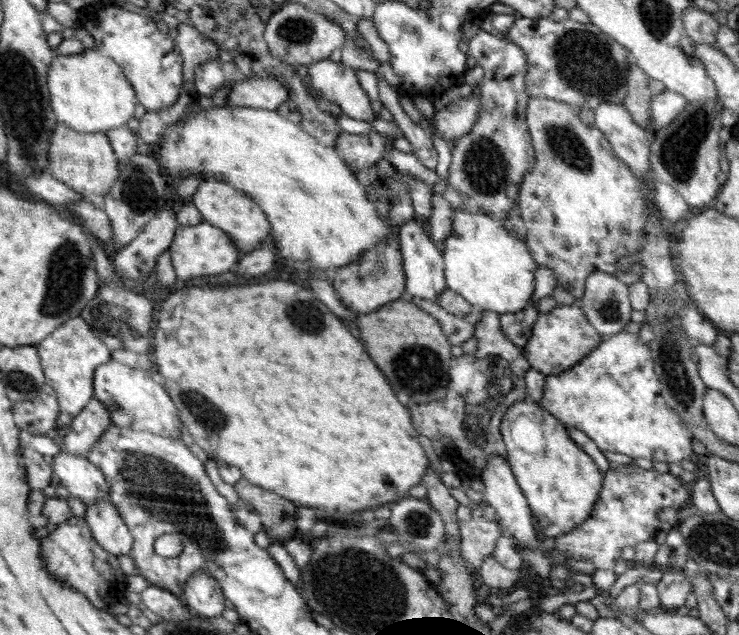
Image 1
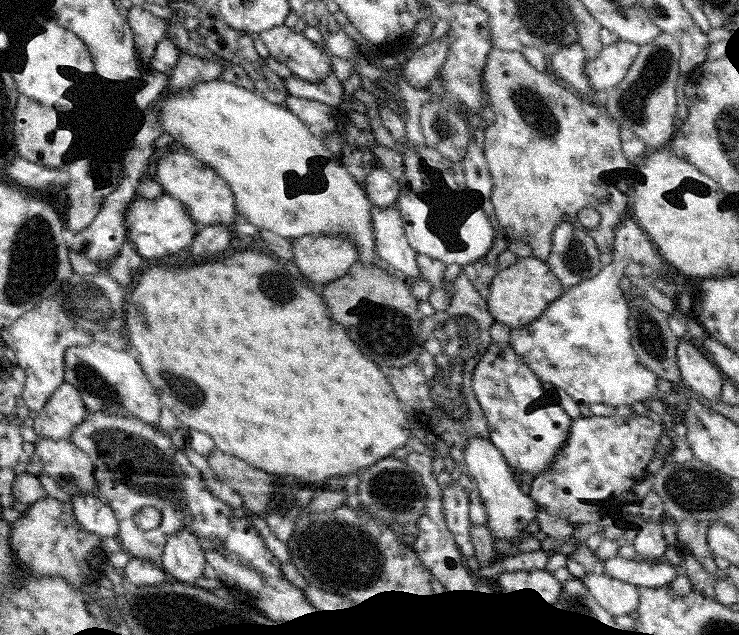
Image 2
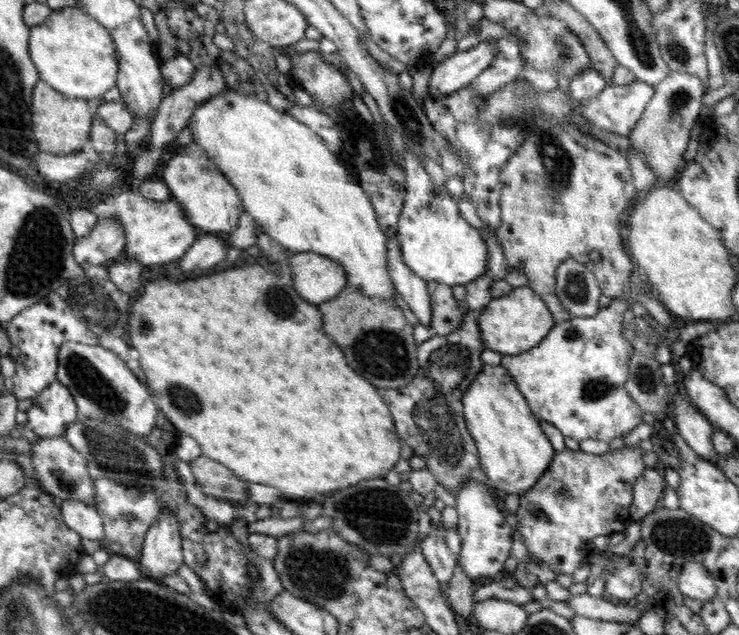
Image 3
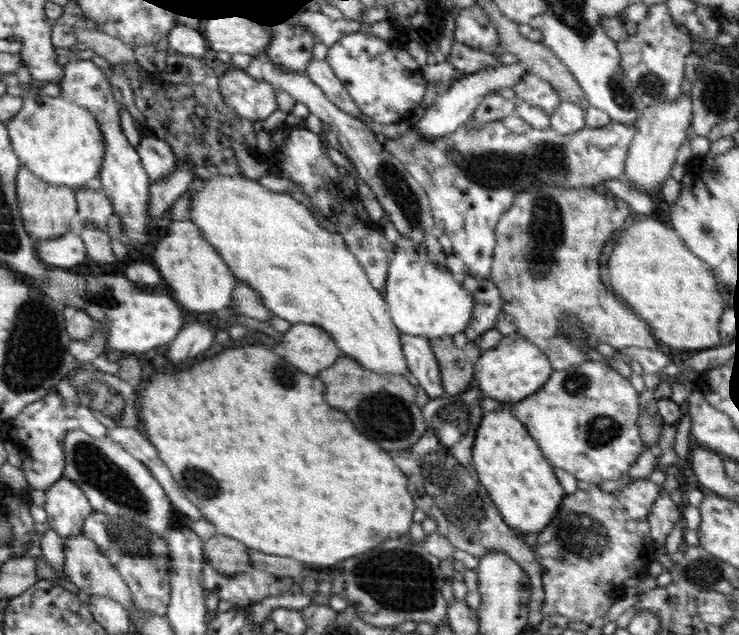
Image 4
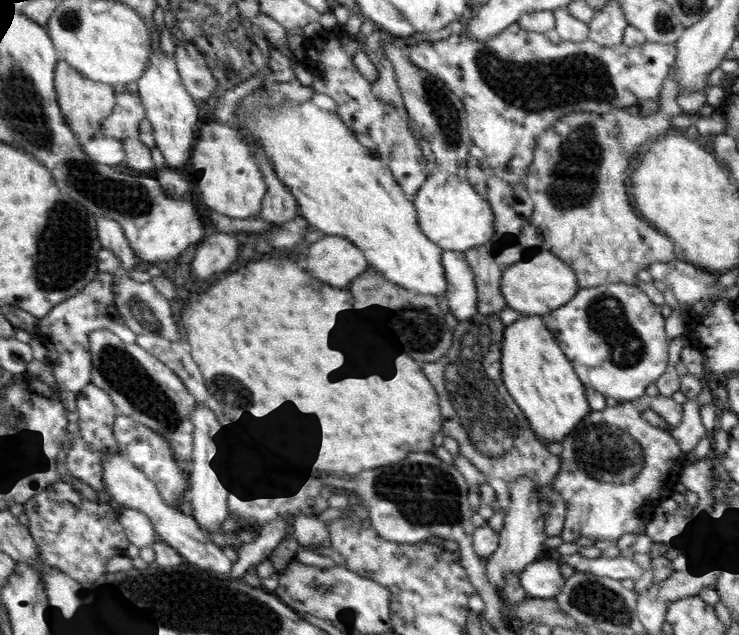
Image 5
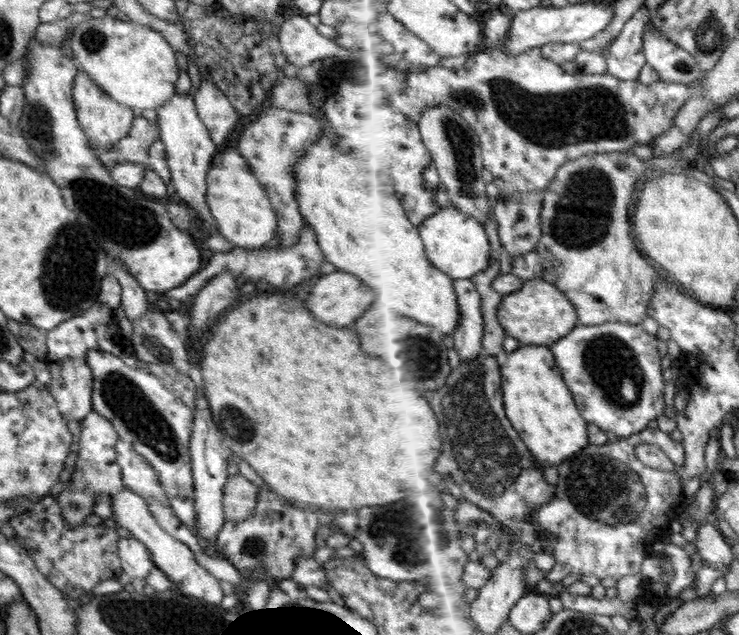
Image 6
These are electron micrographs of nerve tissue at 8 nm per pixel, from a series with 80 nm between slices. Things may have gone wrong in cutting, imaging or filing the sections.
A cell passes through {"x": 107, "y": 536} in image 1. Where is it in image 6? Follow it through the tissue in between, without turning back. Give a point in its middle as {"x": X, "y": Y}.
{"x": 137, "y": 562}

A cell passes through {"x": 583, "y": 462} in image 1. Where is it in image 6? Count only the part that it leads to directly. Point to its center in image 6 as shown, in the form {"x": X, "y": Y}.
{"x": 537, "y": 402}

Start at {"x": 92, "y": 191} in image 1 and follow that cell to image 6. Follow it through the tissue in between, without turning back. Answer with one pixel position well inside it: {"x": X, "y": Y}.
{"x": 105, "y": 122}

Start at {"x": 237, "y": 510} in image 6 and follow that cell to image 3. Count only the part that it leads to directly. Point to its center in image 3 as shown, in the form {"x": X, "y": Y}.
{"x": 214, "y": 478}

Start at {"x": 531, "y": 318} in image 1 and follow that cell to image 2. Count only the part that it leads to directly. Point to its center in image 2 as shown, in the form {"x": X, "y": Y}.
{"x": 480, "y": 272}

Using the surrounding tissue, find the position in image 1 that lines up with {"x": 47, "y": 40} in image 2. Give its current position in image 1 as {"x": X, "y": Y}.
{"x": 92, "y": 63}

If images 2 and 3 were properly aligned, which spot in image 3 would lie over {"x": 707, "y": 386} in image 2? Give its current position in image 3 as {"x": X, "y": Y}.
{"x": 696, "y": 432}

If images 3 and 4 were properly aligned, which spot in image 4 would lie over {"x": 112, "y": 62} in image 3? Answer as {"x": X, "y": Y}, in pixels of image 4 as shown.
{"x": 91, "y": 148}

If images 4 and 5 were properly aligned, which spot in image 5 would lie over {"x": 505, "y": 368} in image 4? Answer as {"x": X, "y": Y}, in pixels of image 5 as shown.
{"x": 536, "y": 284}

